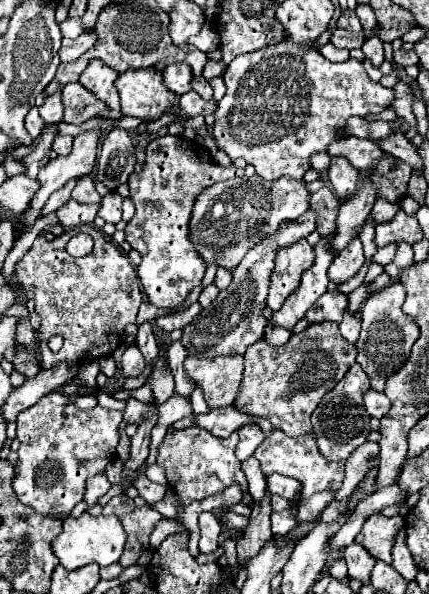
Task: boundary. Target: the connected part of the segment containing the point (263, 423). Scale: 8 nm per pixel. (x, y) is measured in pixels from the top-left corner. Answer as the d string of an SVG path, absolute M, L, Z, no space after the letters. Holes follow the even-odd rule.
M233 406L227 408L209 408L209 412L205 414L195 414L195 426L209 430L215 436L231 436L235 430L239 430L245 424L259 424L261 430L269 436L273 432L273 426L267 420L257 420L251 418L239 410L235 410ZM271 426L271 430L269 430Z

